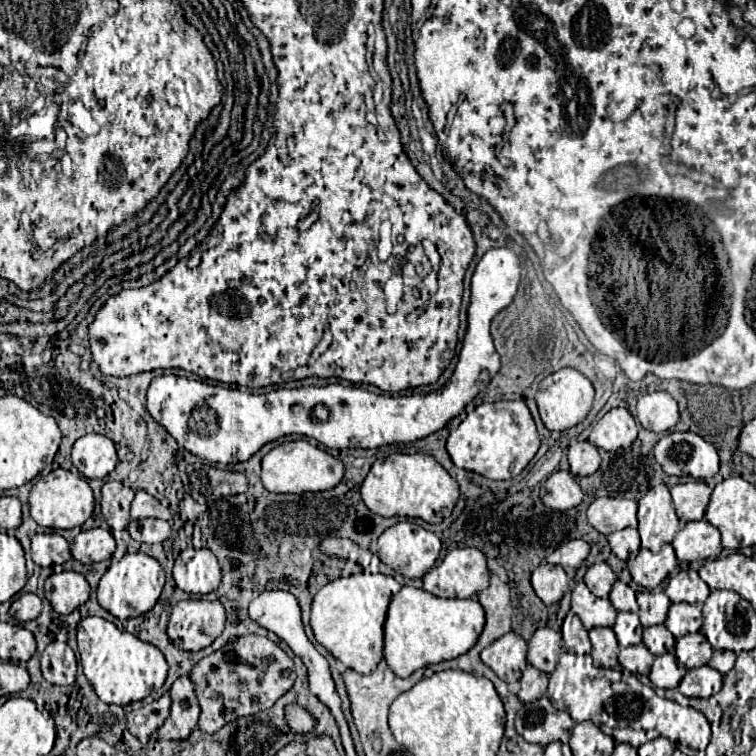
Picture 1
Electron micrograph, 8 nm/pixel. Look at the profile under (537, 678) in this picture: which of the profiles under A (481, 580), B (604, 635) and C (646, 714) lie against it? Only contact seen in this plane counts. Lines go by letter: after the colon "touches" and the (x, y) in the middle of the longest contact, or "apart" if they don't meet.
A: apart
B: apart
C: touches (547, 684)

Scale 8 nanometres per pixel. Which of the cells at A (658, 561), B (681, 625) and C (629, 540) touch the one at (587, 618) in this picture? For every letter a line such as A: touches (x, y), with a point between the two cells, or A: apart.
A: apart
B: apart
C: apart

